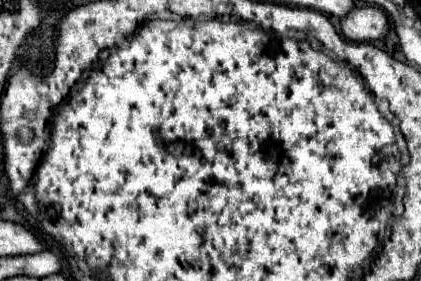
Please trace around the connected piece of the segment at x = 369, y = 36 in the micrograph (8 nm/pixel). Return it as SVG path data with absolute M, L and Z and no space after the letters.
M355 6L349 12L349 16L343 16L341 30L343 30L345 38L349 38L353 42L373 42L373 40L379 40L387 34L387 18L377 6Z

